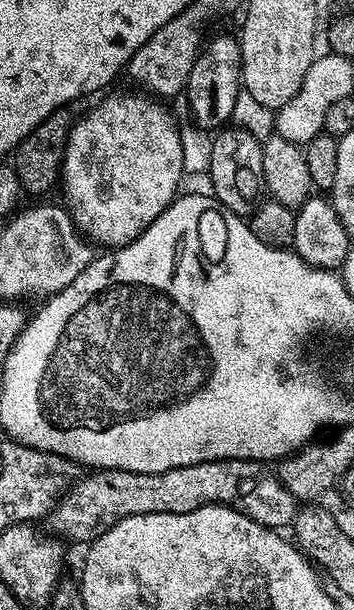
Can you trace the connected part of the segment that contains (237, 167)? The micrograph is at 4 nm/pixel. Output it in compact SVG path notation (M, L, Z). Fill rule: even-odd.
M235 125L229 129L219 130L215 135L218 136L210 147L210 179L214 182L213 198L221 201L230 213L249 217L262 206L264 196L267 194L263 142L252 133Z

